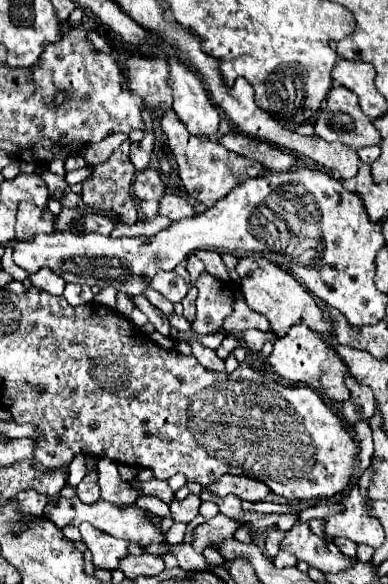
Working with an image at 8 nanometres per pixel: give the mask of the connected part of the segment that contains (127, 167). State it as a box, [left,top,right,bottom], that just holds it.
[82,140,136,226]

